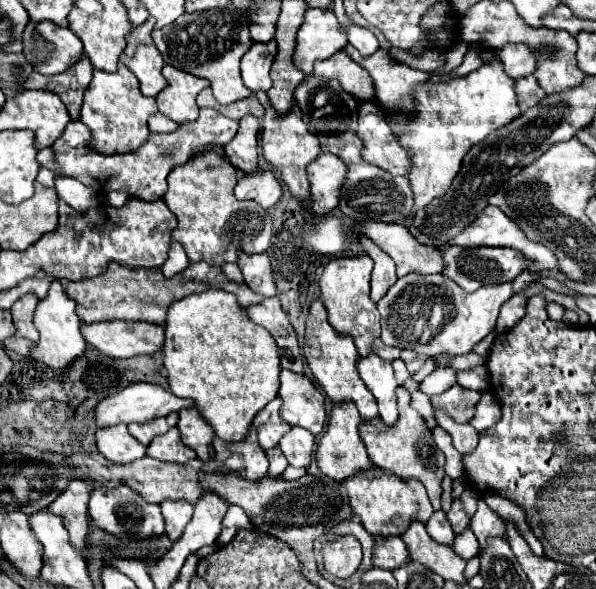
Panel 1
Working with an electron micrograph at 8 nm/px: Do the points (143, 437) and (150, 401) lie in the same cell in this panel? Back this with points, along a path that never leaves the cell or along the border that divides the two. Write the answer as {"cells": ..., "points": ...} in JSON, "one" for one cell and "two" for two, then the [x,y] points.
{"cells":"two","points":[[128,426],[135,422],[143,423],[156,417],[165,417],[173,412],[179,413]]}

